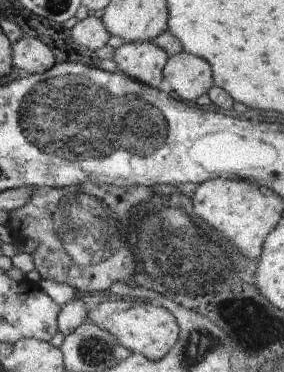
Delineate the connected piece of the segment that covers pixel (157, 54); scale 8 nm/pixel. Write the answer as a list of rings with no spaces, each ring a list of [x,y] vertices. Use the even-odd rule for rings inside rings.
[[[134,41],[134,43],[121,45],[114,53],[113,60],[116,61],[118,69],[125,76],[157,88],[162,83],[162,79],[164,79],[164,66],[168,58],[169,55],[166,51],[160,49],[158,45],[154,45],[152,41]]]

